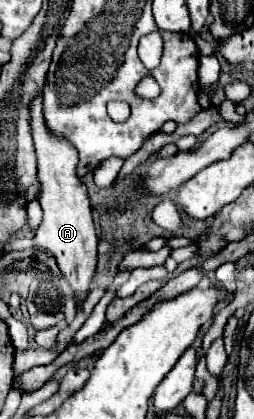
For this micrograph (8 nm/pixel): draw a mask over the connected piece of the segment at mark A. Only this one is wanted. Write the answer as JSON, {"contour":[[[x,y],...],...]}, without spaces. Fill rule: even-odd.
{"contour":[[[42,95],[34,97],[32,101],[32,137],[36,145],[36,157],[38,157],[38,179],[42,185],[40,205],[44,211],[42,225],[38,233],[32,239],[30,247],[46,247],[56,257],[56,263],[66,277],[76,305],[82,305],[90,293],[90,281],[96,271],[98,261],[98,235],[92,219],[92,209],[86,193],[86,185],[76,175],[78,165],[78,153],[76,149],[62,137],[56,137],[46,129],[46,123],[42,121]]]}

